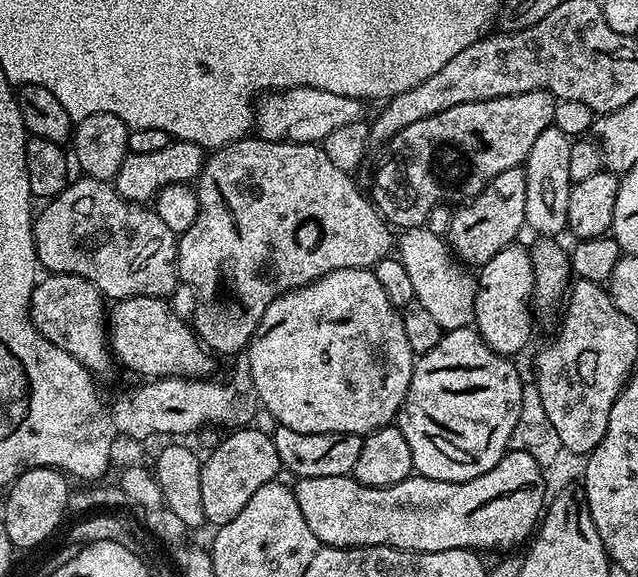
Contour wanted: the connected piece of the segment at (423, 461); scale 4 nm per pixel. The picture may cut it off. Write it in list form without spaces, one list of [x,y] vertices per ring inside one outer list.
[[[472,327],[445,332],[440,338],[438,347],[430,347],[430,351],[421,353],[415,358],[410,387],[406,391],[406,399],[398,414],[398,427],[402,435],[406,435],[406,443],[410,443],[412,468],[419,476],[439,481],[469,481],[478,475],[486,475],[486,471],[490,471],[490,467],[497,465],[505,453],[509,452],[514,427],[517,426],[519,415],[522,414],[523,389],[526,381],[525,378],[520,378],[519,371],[508,361],[511,360],[503,353],[495,353]]]

